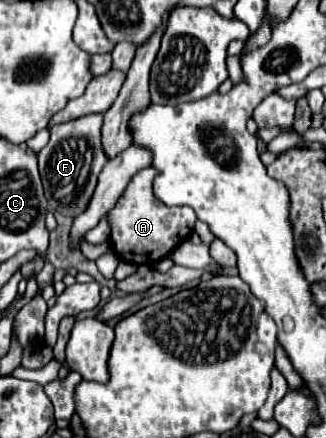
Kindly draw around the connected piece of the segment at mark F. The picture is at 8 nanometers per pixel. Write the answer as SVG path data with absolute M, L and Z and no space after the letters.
M91 113L61 125L53 125L49 129L51 139L37 155L39 155L39 171L41 171L45 195L53 211L75 217L79 211L83 211L83 207L87 207L93 189L97 185L97 175L107 163L99 139L99 123L103 123L103 115Z

